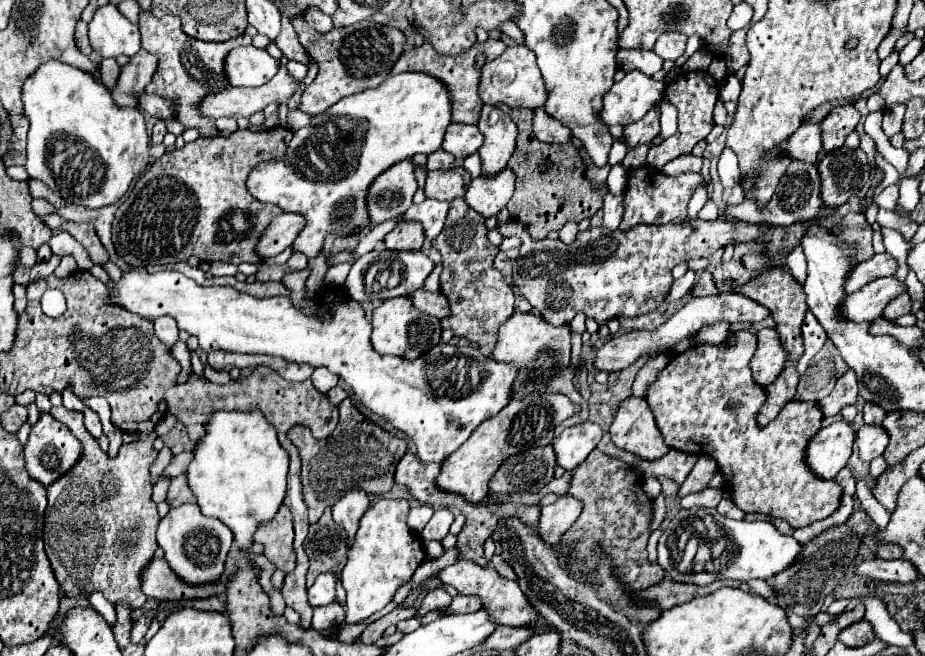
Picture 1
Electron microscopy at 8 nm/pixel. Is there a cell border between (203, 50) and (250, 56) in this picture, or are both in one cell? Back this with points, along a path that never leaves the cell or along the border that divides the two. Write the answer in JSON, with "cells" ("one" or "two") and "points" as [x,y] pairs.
{"cells":"two","points":[[230,86],[225,71],[225,59],[229,56],[229,51],[231,51],[232,48],[238,46],[249,46],[251,44]]}

